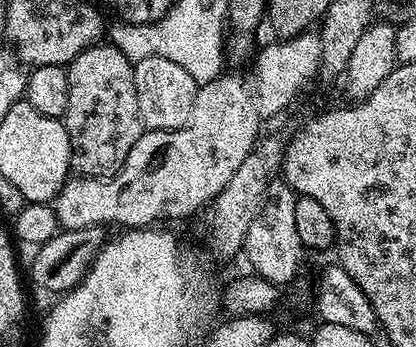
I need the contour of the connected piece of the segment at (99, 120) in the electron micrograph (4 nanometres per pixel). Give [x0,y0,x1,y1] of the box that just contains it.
[62,44,145,178]

